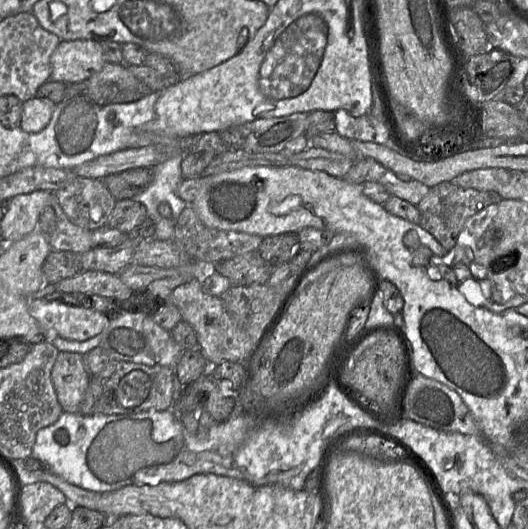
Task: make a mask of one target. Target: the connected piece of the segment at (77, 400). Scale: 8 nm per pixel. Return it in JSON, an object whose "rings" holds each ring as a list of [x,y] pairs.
{"rings":[[[60,352],[52,368],[51,379],[63,411],[79,413],[91,379],[84,363],[84,355]]]}

